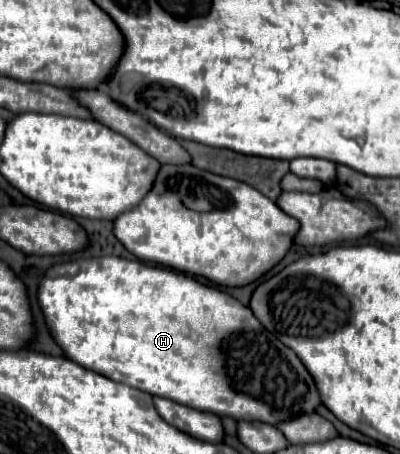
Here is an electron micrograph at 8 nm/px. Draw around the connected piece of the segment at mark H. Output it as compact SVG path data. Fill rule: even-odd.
M119 257L77 259L77 261L55 265L45 273L45 277L41 279L41 285L39 285L39 303L41 303L41 309L45 313L45 321L51 329L51 335L63 347L63 351L67 353L69 359L73 359L75 363L79 363L83 367L89 367L95 373L109 377L113 381L135 387L139 391L145 391L145 393L151 393L157 397L165 397L165 399L177 401L181 405L199 409L199 411L211 411L211 413L221 415L221 417L227 415L227 417L233 417L237 421L261 421L261 423L269 423L269 425L279 425L283 421L313 413L321 405L317 385L315 385L311 373L301 363L301 359L293 353L293 349L289 349L287 345L281 345L281 341L275 335L271 335L257 321L257 317L253 315L253 311L249 307L241 305L237 299L233 299L231 295L227 295L219 289L197 283L195 279L187 277L185 273L175 273L175 271L161 269L161 267L149 267L145 263L127 261L127 259L119 259Z

